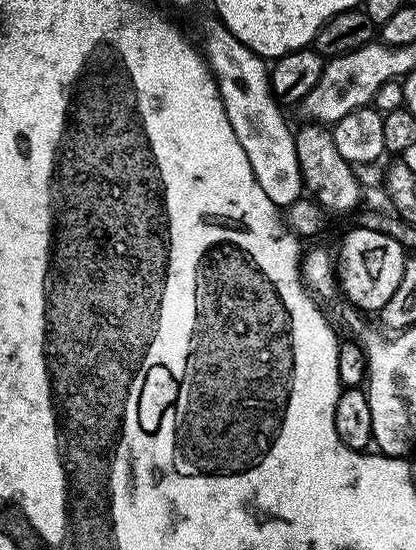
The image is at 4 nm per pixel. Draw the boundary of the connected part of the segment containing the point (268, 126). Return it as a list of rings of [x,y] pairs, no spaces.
[[[211,17],[203,27],[201,50],[211,74],[215,76],[215,83],[219,86],[219,95],[223,98],[229,121],[237,129],[241,129],[245,157],[249,157],[249,165],[253,169],[253,177],[257,177],[257,185],[261,185],[265,197],[269,197],[275,207],[290,207],[301,198],[305,188],[301,165],[297,161],[295,131],[287,124],[287,119],[283,116],[284,108],[271,90],[268,64],[263,56],[253,53],[244,43],[237,41],[237,37],[233,37],[225,24],[215,17]]]

